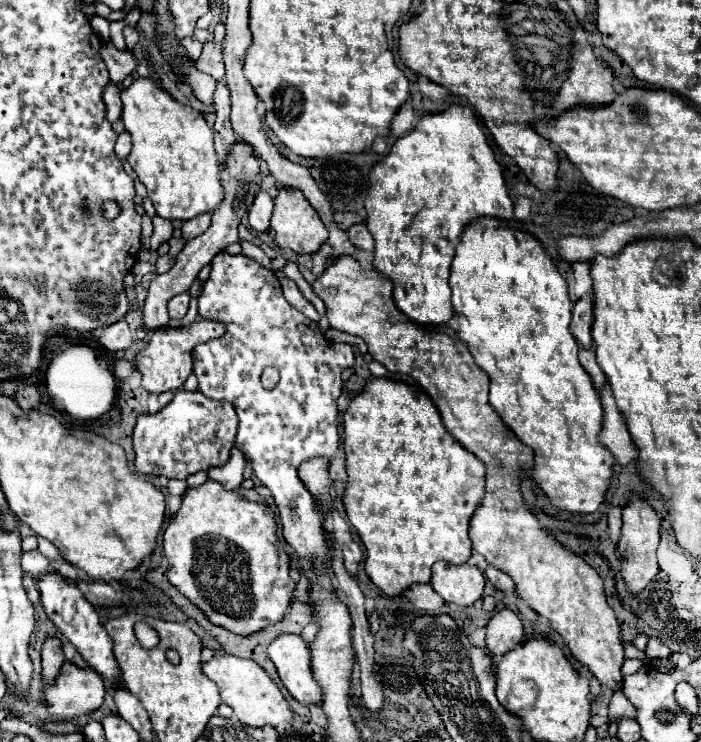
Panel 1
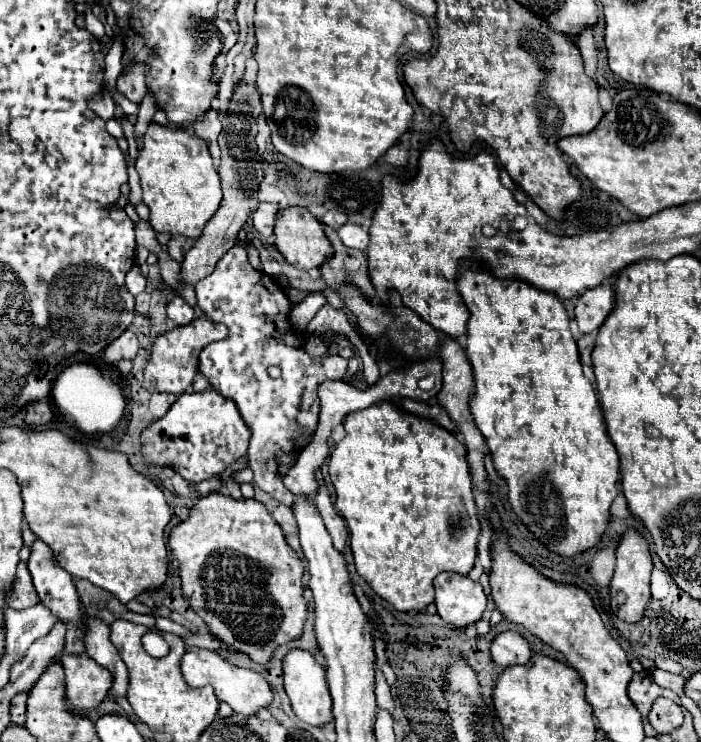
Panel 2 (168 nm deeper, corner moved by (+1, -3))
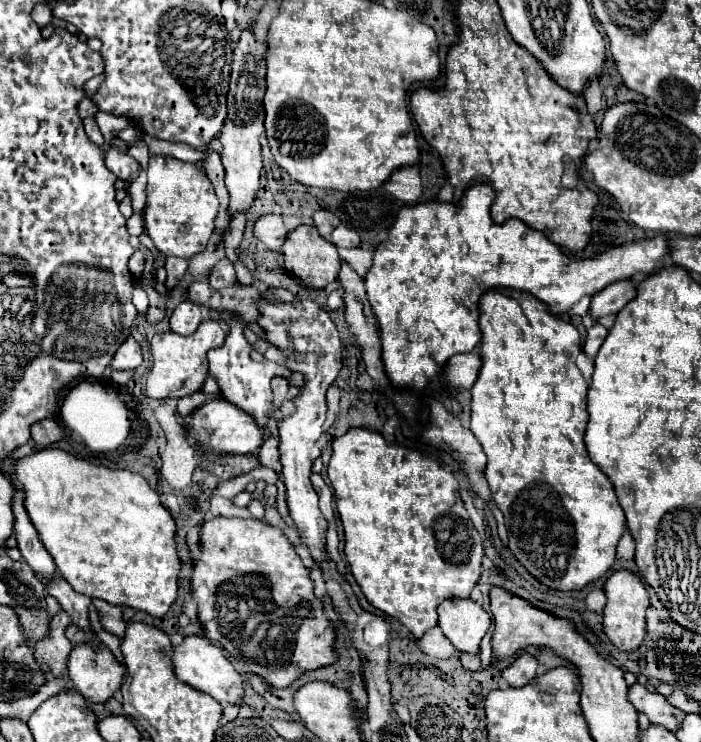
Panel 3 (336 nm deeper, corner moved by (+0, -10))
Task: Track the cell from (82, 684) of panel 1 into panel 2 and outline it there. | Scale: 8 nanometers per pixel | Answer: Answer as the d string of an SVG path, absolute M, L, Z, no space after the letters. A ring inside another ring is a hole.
M63 655L67 703L71 709L97 709L111 689L111 673L87 655Z

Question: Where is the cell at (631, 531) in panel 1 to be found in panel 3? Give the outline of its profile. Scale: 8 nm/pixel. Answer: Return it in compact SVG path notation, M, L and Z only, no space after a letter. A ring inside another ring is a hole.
M620 570L620 572L614 572L606 584L604 584L604 592L606 592L606 606L604 606L604 622L602 622L602 628L604 628L604 634L608 636L608 640L620 650L620 652L632 652L636 650L644 636L646 636L646 610L650 606L650 600L648 600L648 592L646 592L646 586L642 584L640 576L628 572L628 570Z

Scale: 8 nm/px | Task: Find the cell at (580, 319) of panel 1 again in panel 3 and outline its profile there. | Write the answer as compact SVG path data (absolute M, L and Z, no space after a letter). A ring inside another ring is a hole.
M632 280L606 286L604 290L600 290L600 294L592 296L590 316L598 320L606 314L618 314L618 310L622 310L634 298L634 294L636 294L636 286Z

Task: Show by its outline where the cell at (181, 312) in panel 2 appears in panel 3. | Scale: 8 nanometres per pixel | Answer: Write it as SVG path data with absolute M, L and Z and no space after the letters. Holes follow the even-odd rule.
M184 300L170 316L170 330L182 336L190 336L202 322L202 314L200 314L200 306Z

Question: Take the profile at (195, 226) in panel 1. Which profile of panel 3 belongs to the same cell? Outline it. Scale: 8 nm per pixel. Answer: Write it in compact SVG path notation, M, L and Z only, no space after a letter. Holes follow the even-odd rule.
M166 258L164 268L166 268L166 274L168 274L164 286L166 286L166 290L174 290L178 286L178 282L182 280L186 268L188 268L188 260L184 260L184 258Z

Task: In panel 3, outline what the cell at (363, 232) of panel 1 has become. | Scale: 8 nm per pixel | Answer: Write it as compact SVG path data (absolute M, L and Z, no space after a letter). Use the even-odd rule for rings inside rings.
M340 224L332 232L332 244L336 248L356 248L356 246L360 246L360 238L358 238L358 234L354 230Z

